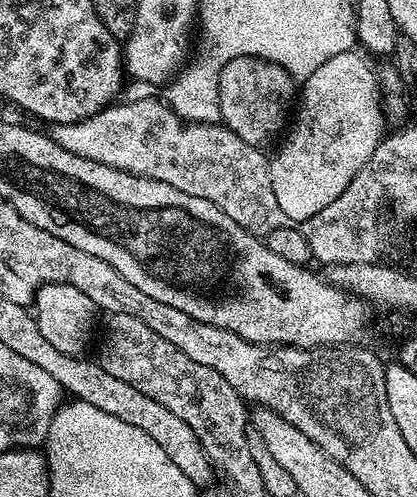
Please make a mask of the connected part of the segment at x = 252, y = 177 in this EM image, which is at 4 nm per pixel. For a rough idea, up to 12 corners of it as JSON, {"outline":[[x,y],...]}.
{"outline":[[142,104],[142,140],[54,141],[80,158],[204,198],[260,238],[287,225],[271,159],[221,123]]}

